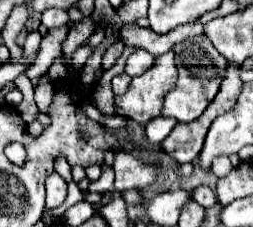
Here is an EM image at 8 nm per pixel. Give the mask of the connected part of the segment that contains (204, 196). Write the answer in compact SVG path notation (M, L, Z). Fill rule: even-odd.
M201 185L201 187L197 187L197 189L193 189L193 193L191 193L191 197L193 197L193 201L197 201L201 207L213 207L215 203L217 203L217 197L215 197L215 193L209 189L209 187L205 187L205 185Z

